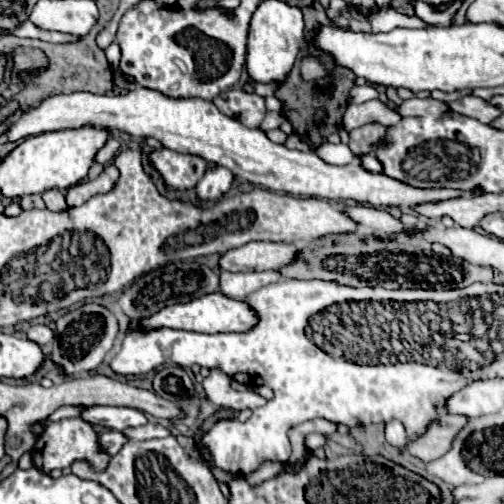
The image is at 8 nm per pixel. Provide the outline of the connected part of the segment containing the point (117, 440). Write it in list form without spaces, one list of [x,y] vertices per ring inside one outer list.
[[[106,430],[106,432],[100,432],[100,434],[98,434],[98,444],[100,444],[100,448],[102,448],[106,454],[110,454],[110,456],[114,456],[114,454],[122,448],[124,442],[128,442],[128,438],[126,438],[122,432],[116,432],[116,430]]]

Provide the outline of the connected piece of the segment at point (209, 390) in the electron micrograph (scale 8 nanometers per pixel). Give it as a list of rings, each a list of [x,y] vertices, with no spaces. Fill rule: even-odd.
[[[210,370],[210,376],[204,378],[202,386],[206,396],[222,408],[234,408],[234,410],[244,410],[252,406],[260,406],[260,394],[254,390],[234,390],[232,378],[226,376],[222,370]]]

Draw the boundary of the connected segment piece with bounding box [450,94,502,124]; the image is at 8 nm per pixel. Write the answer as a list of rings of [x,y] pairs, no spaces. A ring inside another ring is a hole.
[[[472,94],[464,96],[456,102],[450,102],[450,108],[452,108],[452,112],[458,112],[462,116],[470,116],[482,124],[490,124],[492,120],[496,120],[502,114],[500,108],[494,108],[492,104],[484,102],[482,98],[476,98]]]

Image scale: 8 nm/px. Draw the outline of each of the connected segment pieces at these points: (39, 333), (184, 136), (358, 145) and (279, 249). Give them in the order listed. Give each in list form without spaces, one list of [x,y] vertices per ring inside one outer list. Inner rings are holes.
[[[34,324],[34,326],[30,326],[26,334],[28,334],[28,338],[30,338],[32,342],[36,342],[36,344],[40,344],[40,346],[48,346],[48,344],[52,342],[52,338],[54,338],[54,330],[48,328],[48,326],[44,326],[44,324]]]
[[[142,86],[118,96],[100,96],[92,92],[50,96],[38,108],[24,112],[20,120],[12,124],[8,132],[8,140],[20,140],[50,130],[82,128],[82,126],[128,132],[130,136],[140,136],[140,138],[154,136],[156,140],[162,142],[162,146],[170,150],[202,156],[208,162],[216,162],[218,166],[230,168],[242,180],[248,180],[252,184],[264,186],[274,192],[288,192],[294,196],[354,200],[360,204],[370,204],[374,208],[396,206],[400,210],[414,208],[426,202],[442,202],[442,200],[464,196],[464,192],[452,188],[410,188],[410,184],[402,184],[400,180],[394,180],[386,174],[368,172],[360,162],[352,162],[346,166],[328,164],[322,158],[318,158],[318,154],[314,154],[312,150],[300,152],[270,142],[260,128],[246,128],[238,120],[224,116],[210,100],[198,100],[198,98],[174,100]]]
[[[360,126],[350,132],[350,150],[360,160],[364,154],[372,154],[374,148],[384,140],[386,128],[384,126]]]
[[[250,242],[240,248],[228,250],[220,258],[220,268],[228,272],[254,272],[254,270],[278,270],[292,264],[300,250],[294,244],[278,242]]]

